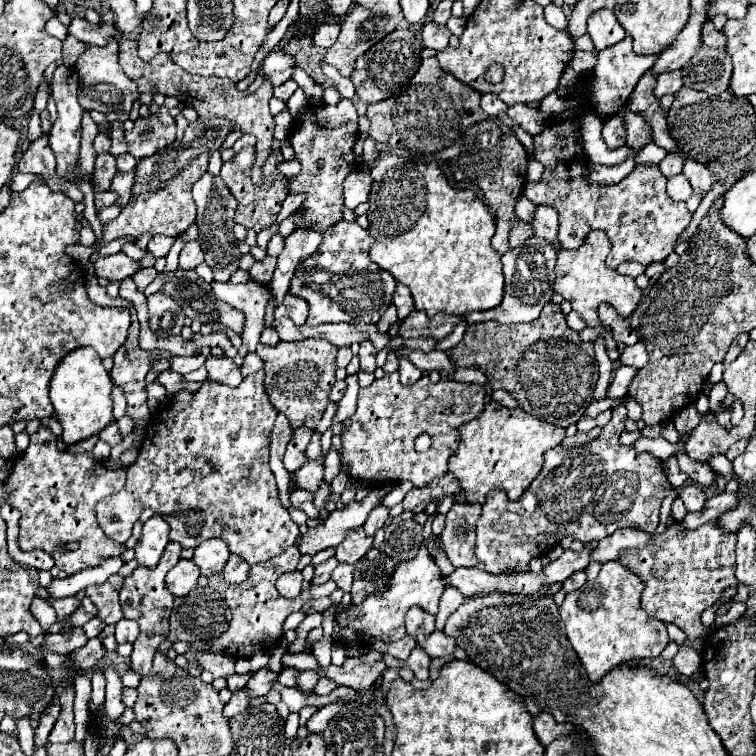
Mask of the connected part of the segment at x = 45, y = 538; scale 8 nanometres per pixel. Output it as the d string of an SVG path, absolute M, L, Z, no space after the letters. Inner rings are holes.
M41 426L33 436L21 458L13 464L3 486L7 492L7 502L21 512L21 550L45 550L55 558L55 566L65 574L75 574L79 570L101 564L109 556L121 556L125 546L109 540L101 526L97 524L95 504L119 492L125 486L125 470L105 468L103 462L93 458L93 452L71 454L59 450L55 436L49 428ZM77 542L77 550L65 550L63 544Z

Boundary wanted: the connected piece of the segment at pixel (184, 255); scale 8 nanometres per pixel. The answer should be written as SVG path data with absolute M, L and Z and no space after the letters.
M195 240L195 242L187 242L187 244L183 246L183 250L181 250L179 266L187 270L187 268L199 266L201 262L203 262L203 250L201 250L199 242L197 242L197 240Z

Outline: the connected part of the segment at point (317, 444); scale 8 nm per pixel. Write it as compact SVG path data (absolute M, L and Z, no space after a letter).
M317 430L313 432L311 444L307 446L305 456L307 456L307 460L309 460L309 462L311 462L311 460L323 460L323 458L325 458L325 454L323 454L323 450L321 450L321 434L319 434Z

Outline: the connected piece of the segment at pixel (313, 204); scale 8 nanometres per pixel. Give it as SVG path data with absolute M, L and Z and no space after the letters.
M341 98L337 104L319 104L309 106L305 112L297 114L295 130L289 136L289 144L295 150L295 160L301 164L301 172L297 176L287 178L289 196L301 194L305 200L293 212L293 220L299 228L317 228L323 232L325 228L343 220L343 182L357 168L359 158L355 154L357 140L357 110L355 104L347 98Z

